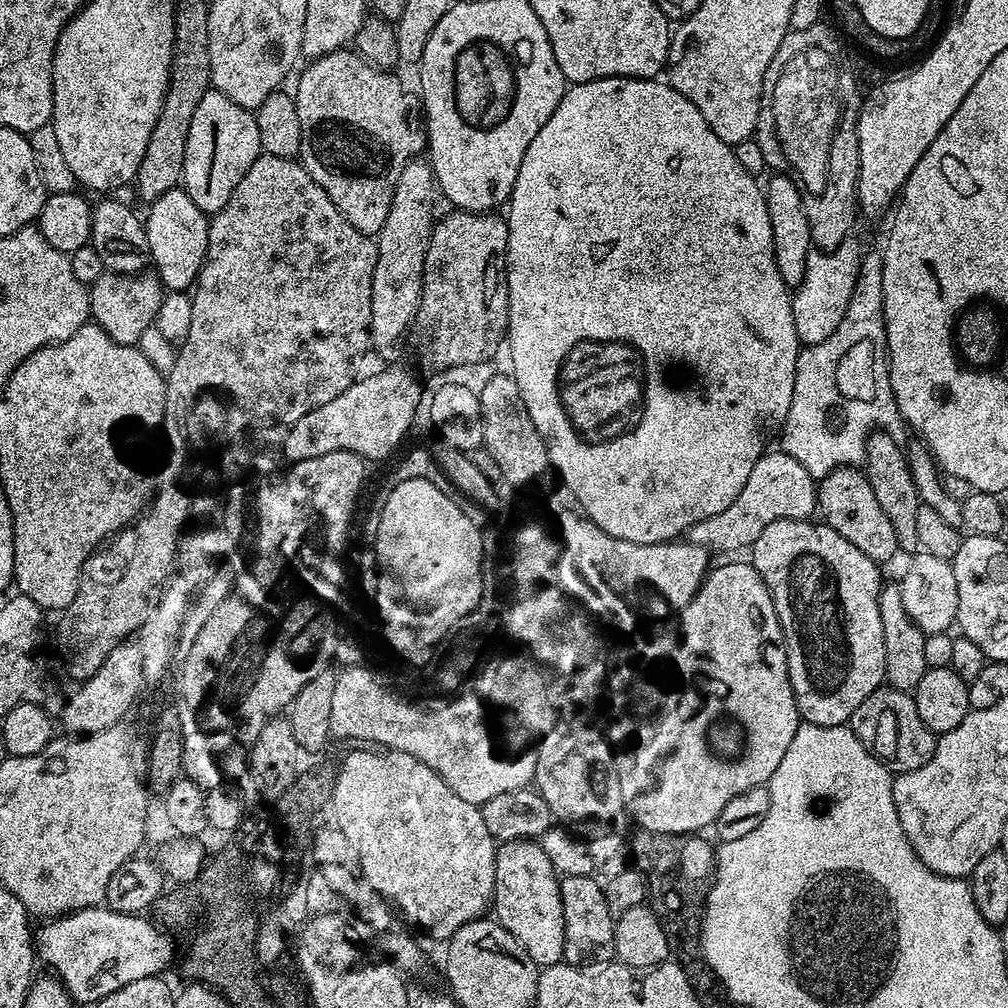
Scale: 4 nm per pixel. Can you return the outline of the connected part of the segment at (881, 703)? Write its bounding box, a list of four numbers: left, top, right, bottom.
[850,686,937,774]

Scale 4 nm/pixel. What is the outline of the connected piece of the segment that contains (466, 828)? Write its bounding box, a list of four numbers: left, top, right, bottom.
[330,750,497,938]

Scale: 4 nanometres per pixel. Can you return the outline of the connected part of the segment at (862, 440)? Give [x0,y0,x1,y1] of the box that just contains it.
[778,251,906,482]

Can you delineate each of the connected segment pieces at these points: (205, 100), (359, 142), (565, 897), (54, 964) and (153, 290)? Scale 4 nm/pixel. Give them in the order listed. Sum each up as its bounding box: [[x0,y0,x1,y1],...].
[[182,90,261,214],[294,50,426,237],[559,875,616,966],[34,906,172,1006],[88,270,165,346]]

